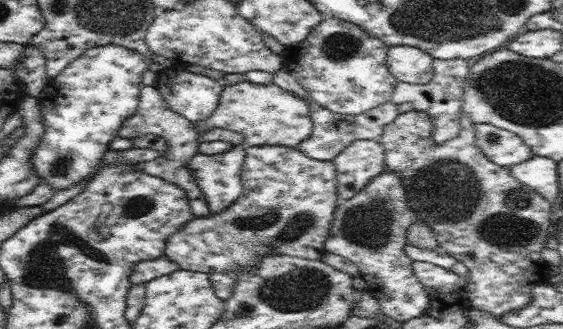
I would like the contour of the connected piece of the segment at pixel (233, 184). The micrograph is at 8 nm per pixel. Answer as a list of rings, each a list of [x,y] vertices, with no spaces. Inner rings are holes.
[[[246,144],[232,145],[224,153],[214,155],[198,152],[188,162],[189,172],[207,199],[207,215],[225,210],[241,194],[240,172],[246,157],[246,147]]]

